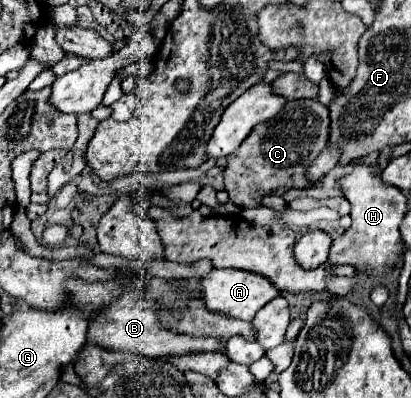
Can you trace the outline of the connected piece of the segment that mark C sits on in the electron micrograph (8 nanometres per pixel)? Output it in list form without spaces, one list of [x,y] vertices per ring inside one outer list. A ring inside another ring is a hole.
[[[297,99],[289,101],[275,119],[259,123],[259,127],[239,145],[239,151],[227,157],[223,179],[229,199],[239,207],[261,207],[267,195],[283,195],[291,187],[313,187],[315,183],[309,183],[305,173],[327,147],[331,125],[327,111],[329,109],[317,99]]]

